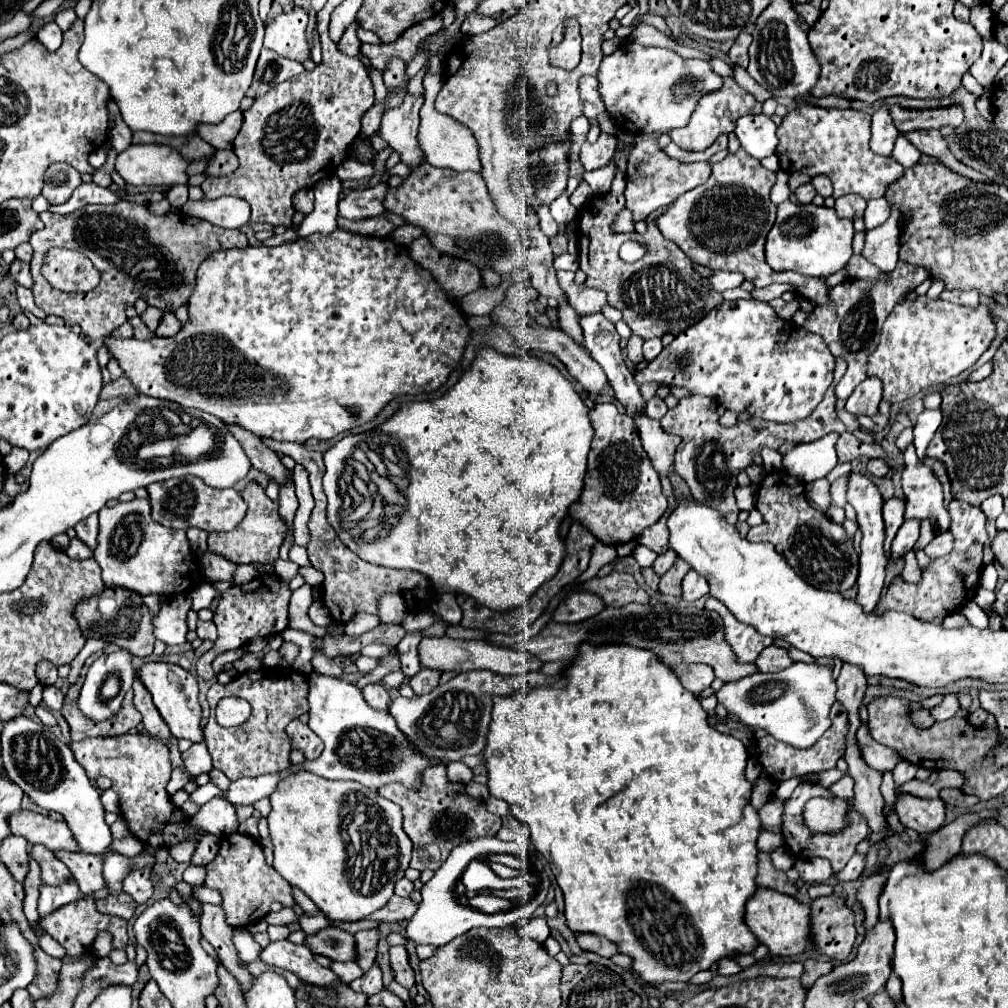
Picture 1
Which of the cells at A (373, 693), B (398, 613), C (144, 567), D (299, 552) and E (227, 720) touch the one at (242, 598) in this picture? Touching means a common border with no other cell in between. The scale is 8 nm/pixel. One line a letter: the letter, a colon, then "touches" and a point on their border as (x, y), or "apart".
A: apart
B: apart
C: apart
D: apart
E: apart

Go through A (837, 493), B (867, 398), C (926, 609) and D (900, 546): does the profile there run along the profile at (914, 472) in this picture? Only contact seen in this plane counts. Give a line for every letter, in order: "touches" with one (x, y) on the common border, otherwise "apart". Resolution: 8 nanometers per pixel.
A: apart
B: apart
C: touches (949, 518)
D: touches (912, 518)

